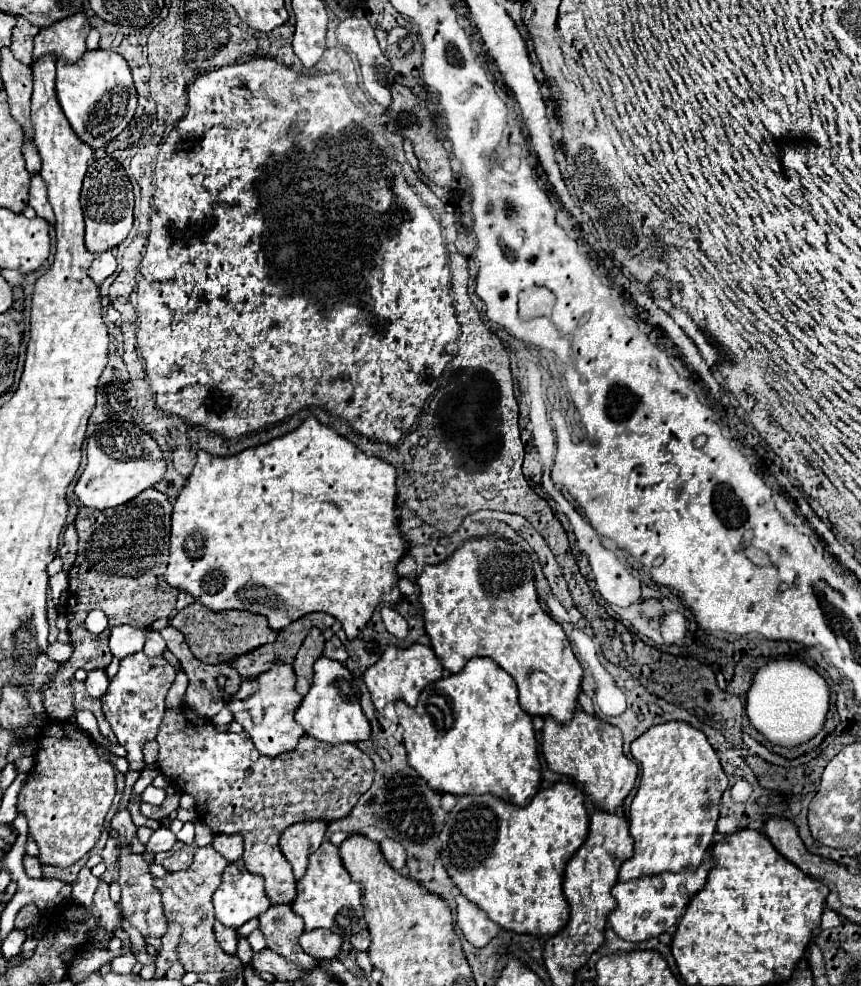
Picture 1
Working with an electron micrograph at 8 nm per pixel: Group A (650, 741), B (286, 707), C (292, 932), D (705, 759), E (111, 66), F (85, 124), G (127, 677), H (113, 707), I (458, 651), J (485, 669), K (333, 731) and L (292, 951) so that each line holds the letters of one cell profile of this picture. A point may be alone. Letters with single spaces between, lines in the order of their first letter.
A D
B
C L
E F
G H
I
J
K

